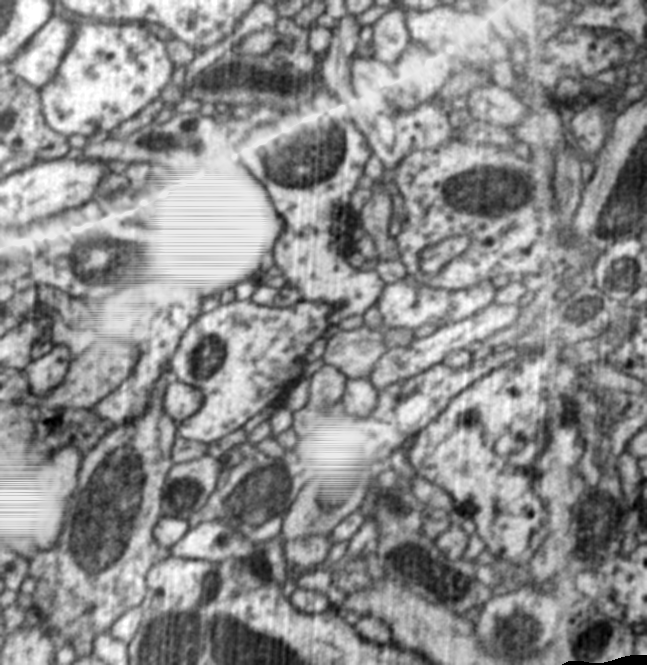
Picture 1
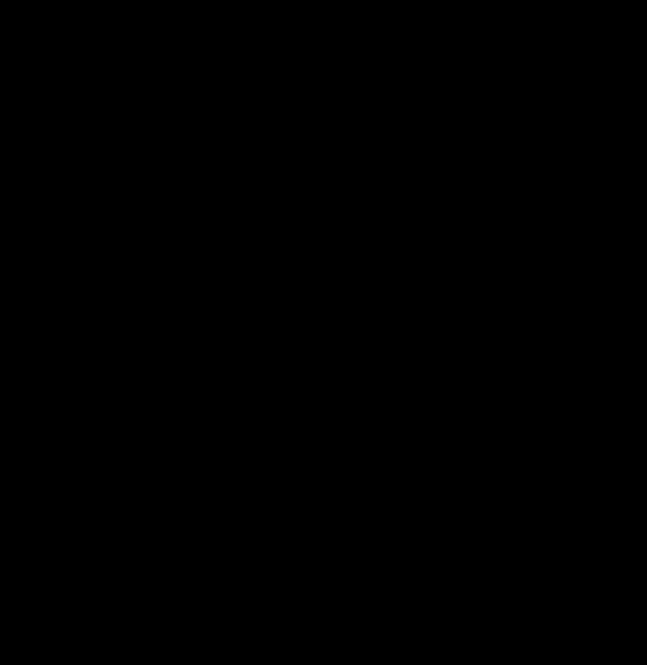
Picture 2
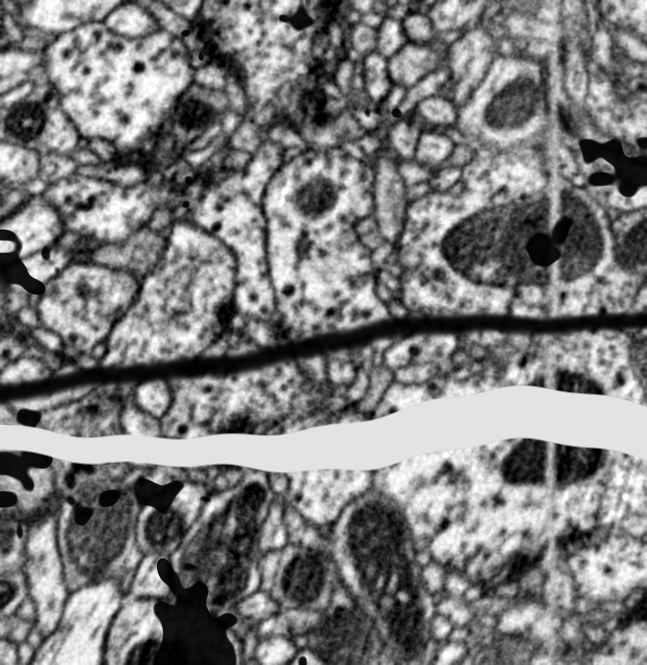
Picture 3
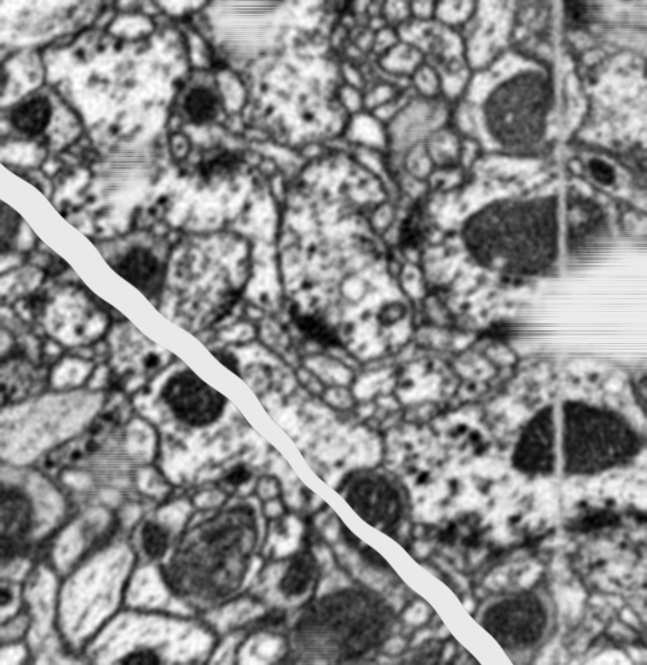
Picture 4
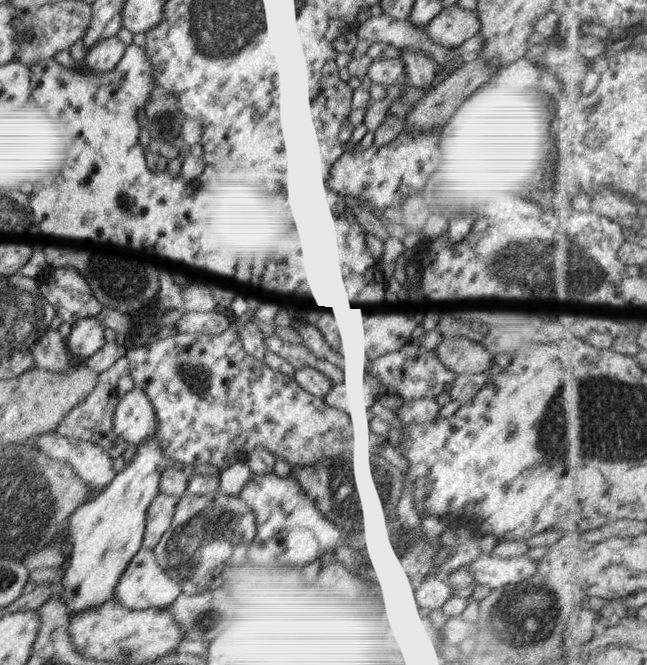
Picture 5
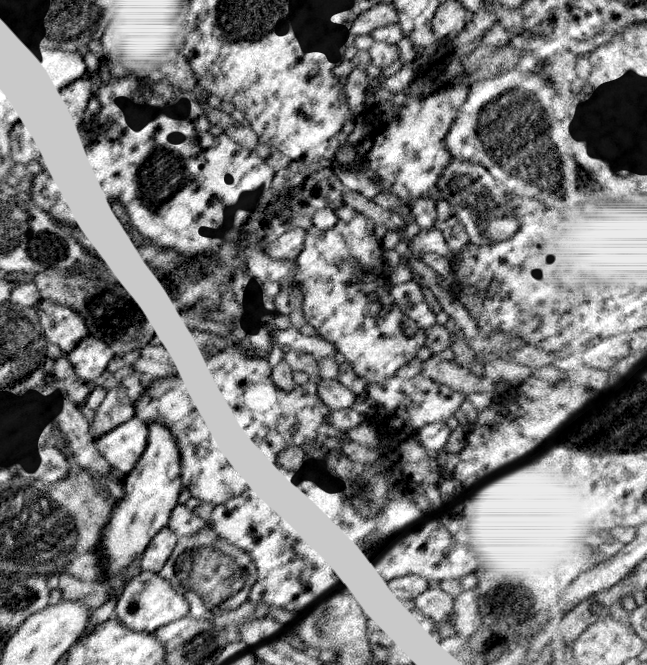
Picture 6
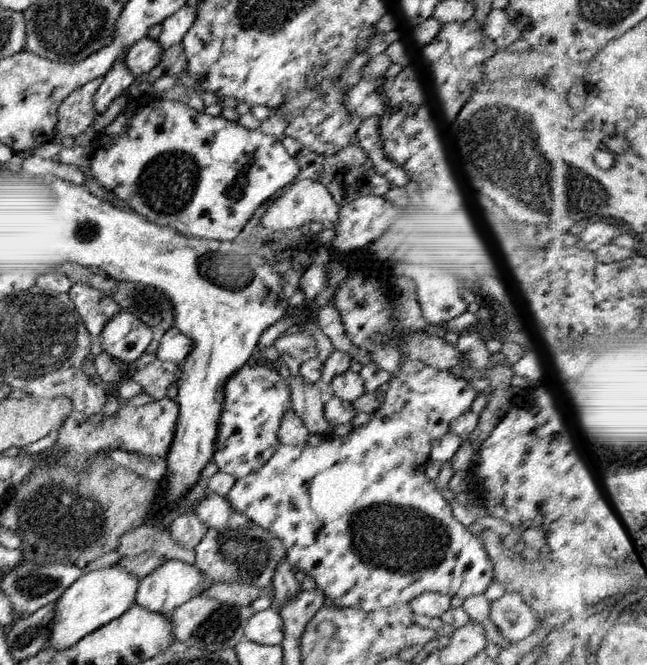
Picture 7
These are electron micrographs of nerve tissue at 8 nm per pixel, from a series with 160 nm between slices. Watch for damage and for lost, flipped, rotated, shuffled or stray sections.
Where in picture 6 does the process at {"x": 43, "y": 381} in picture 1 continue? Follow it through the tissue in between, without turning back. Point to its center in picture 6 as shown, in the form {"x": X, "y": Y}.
{"x": 91, "y": 358}

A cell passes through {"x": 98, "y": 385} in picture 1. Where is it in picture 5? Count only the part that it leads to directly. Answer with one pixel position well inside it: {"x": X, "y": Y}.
{"x": 13, "y": 411}

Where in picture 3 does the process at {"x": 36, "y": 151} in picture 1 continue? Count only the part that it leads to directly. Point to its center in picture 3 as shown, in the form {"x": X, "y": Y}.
{"x": 37, "y": 122}

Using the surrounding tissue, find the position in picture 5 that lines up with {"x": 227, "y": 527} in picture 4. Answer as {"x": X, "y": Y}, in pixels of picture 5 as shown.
{"x": 223, "y": 515}

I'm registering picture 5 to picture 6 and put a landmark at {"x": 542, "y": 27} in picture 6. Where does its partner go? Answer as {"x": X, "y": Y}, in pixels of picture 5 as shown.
{"x": 551, "y": 32}

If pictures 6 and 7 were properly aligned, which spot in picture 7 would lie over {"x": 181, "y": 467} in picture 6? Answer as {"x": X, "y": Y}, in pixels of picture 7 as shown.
{"x": 214, "y": 445}

